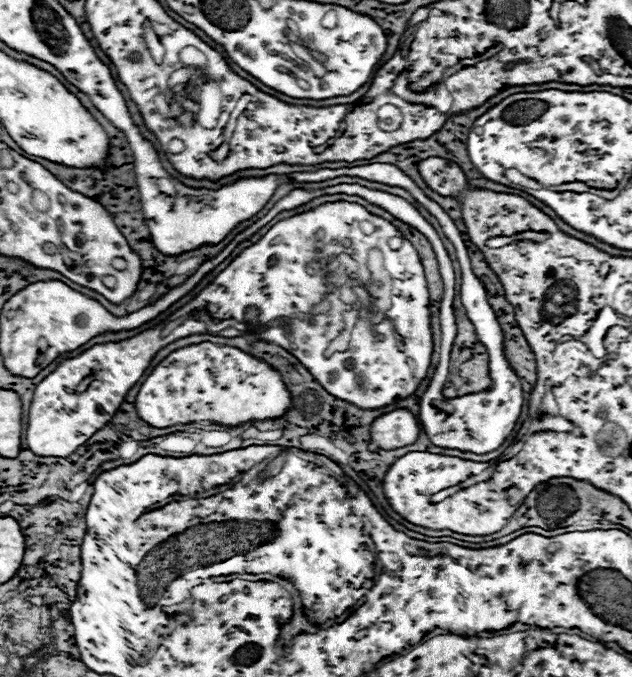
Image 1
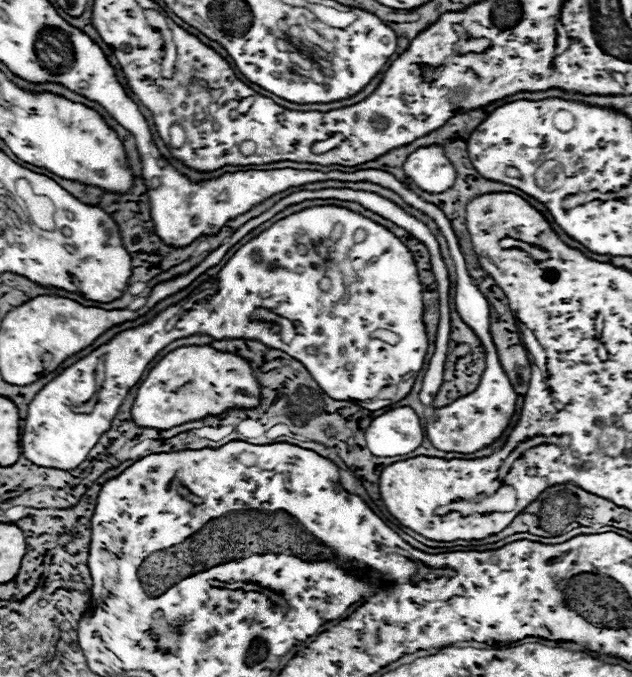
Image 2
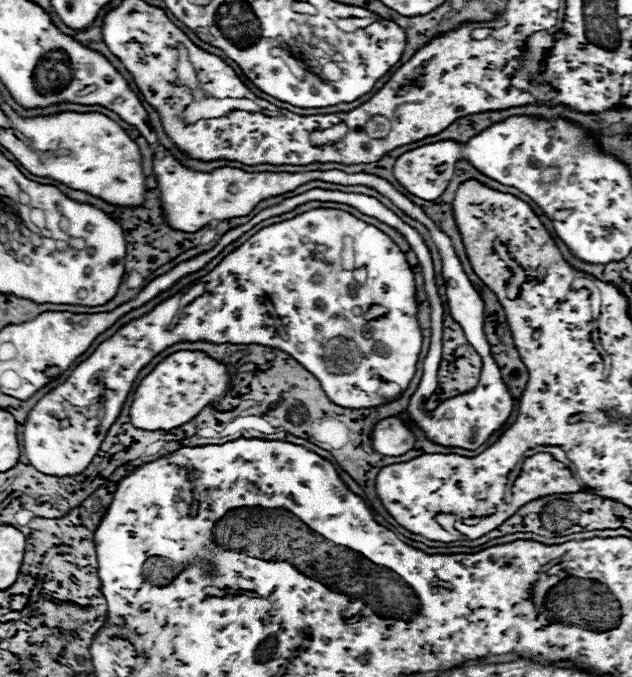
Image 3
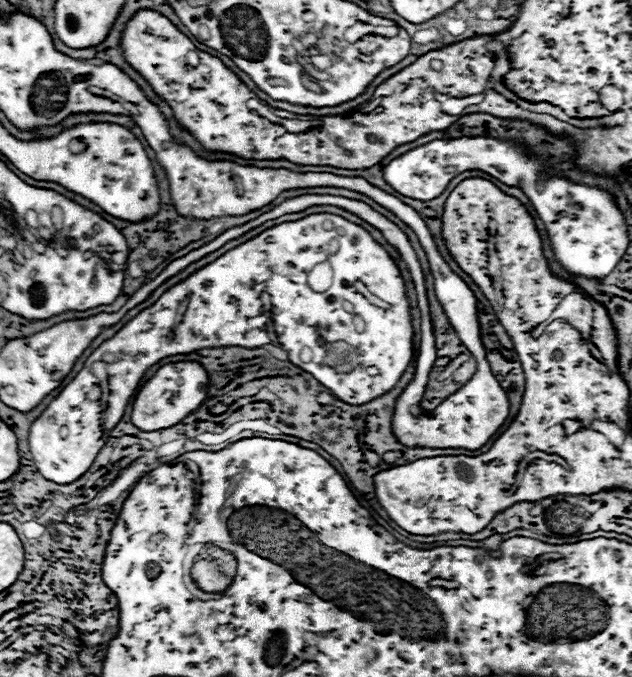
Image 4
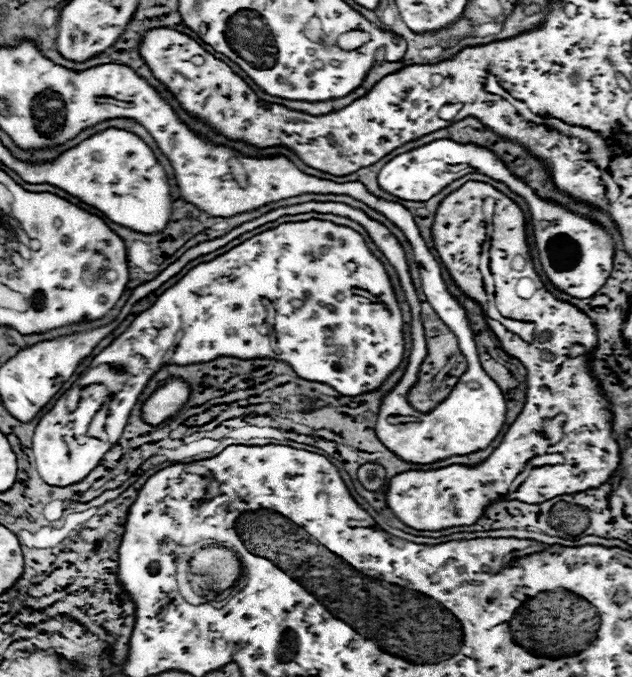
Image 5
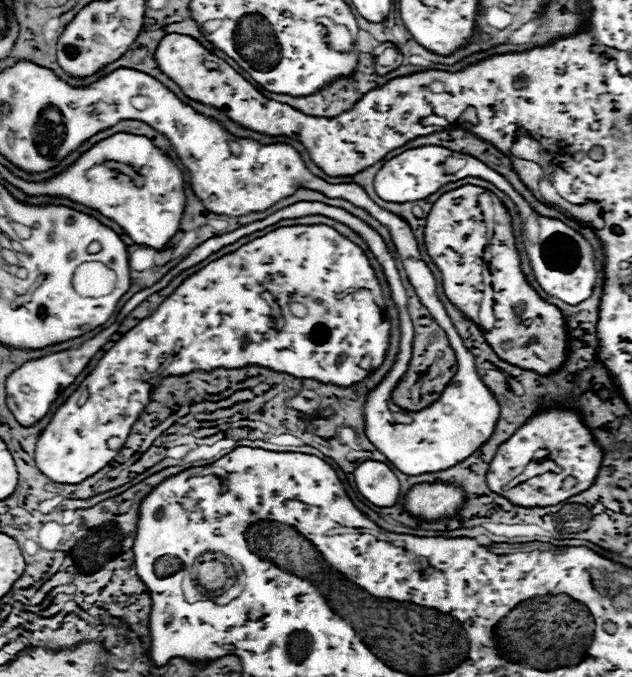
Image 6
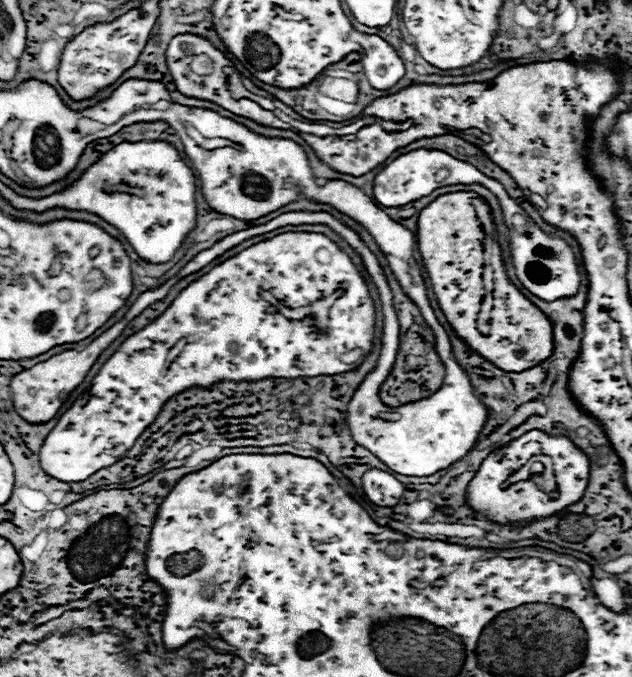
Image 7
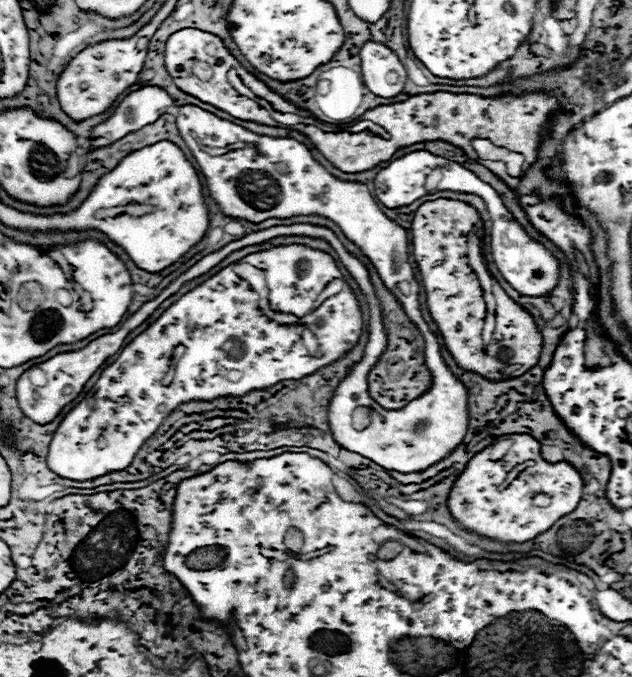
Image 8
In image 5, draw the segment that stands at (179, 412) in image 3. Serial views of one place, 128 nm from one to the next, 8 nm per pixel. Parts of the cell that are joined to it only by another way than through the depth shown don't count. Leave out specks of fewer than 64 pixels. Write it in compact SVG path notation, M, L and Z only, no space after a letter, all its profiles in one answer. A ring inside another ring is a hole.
M168 380L164 386L160 386L144 404L142 408L142 418L148 424L160 424L172 414L180 410L180 406L188 400L190 388L188 384L180 380Z

